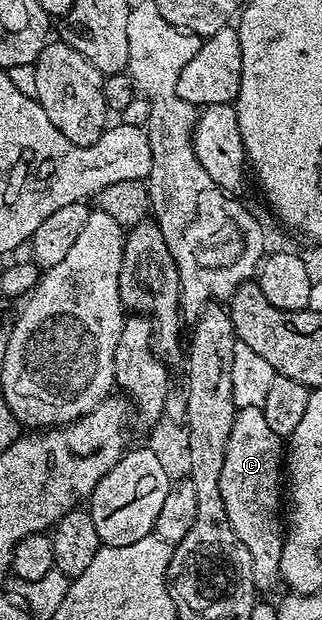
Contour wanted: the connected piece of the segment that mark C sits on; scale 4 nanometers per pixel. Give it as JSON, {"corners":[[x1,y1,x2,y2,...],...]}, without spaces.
{"corners":[[240,408,231,428,227,444,227,456,223,464,223,476,219,476,219,488,227,508,227,520,235,528,235,536,243,540,247,552,251,552,251,576,258,591,278,585,281,577,279,560,283,556,285,530,283,529,283,494,277,489,283,486,283,440,271,432,267,416,261,408]]}

